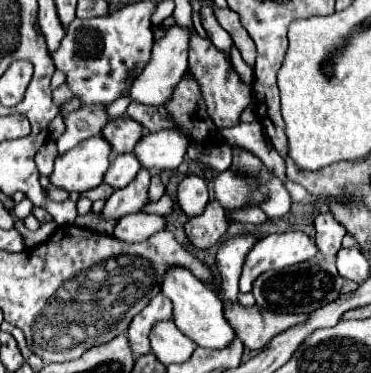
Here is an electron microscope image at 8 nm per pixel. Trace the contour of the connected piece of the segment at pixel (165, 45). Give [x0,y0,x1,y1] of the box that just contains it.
[129,25,193,107]

